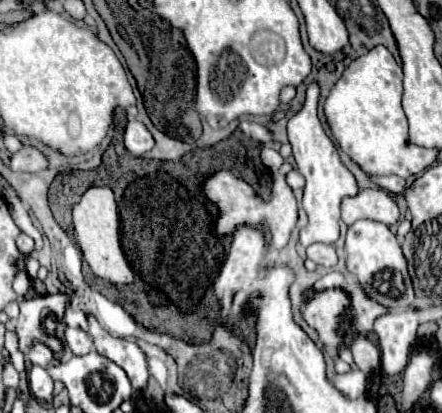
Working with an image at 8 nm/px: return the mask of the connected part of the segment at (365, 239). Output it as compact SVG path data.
M357 220L347 230L345 238L345 250L347 250L347 270L353 272L359 280L359 284L365 288L365 292L381 302L383 306L389 306L393 310L405 310L413 306L415 294L411 286L411 278L407 274L407 262L401 252L401 246L395 238L395 234L377 220Z

